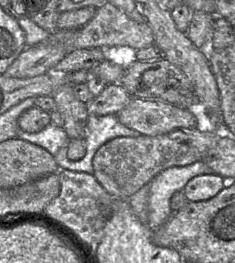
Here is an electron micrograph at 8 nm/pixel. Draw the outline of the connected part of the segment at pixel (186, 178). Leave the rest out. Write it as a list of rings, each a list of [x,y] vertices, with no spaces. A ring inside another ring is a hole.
[[[203,161],[161,171],[150,182],[148,224],[146,225],[153,229],[164,224],[173,214],[170,206],[173,194],[182,191],[192,178],[213,173],[214,171]]]

